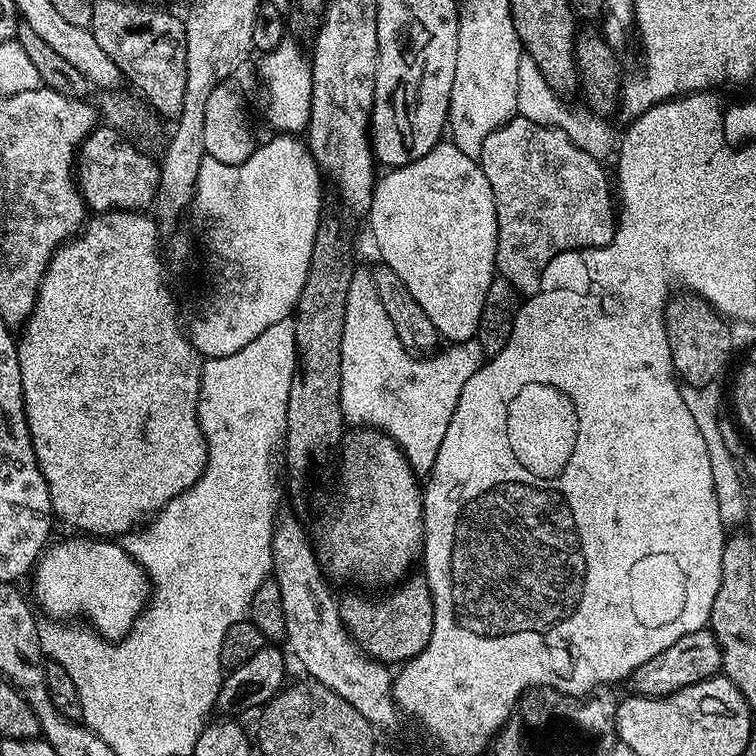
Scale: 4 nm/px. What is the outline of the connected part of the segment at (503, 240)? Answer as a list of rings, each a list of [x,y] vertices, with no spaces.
[[[517,114],[486,134],[478,163],[494,194],[494,210],[498,222],[496,271],[503,279],[510,281],[517,292],[535,293],[541,287],[540,275],[547,270],[548,263],[555,256],[563,257],[573,250],[603,248],[612,240],[614,196],[610,191],[609,173],[607,176],[603,168],[605,165],[586,154],[586,150],[579,148],[560,128],[539,124]]]

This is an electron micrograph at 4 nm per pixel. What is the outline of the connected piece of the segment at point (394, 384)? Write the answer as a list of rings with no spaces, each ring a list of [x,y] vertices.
[[[356,270],[353,274],[346,302],[345,320],[348,322],[345,421],[349,425],[360,424],[356,426],[367,426],[387,434],[398,445],[408,467],[417,477],[427,477],[434,466],[434,458],[438,458],[438,446],[442,446],[442,438],[446,438],[446,426],[450,426],[450,418],[458,406],[462,386],[466,386],[470,374],[474,374],[486,362],[482,346],[473,338],[465,340],[462,344],[452,344],[445,352],[437,351],[431,358],[417,358],[398,338],[394,322],[390,322],[382,306],[382,298],[378,298],[372,272],[368,270]]]

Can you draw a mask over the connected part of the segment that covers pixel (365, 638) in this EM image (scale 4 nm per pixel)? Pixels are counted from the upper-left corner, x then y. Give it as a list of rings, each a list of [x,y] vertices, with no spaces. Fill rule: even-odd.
[[[423,574],[411,576],[399,585],[401,588],[393,594],[392,604],[364,604],[360,596],[348,596],[339,601],[344,622],[356,637],[356,643],[373,660],[379,660],[382,664],[400,666],[413,660],[422,650],[426,650],[430,634],[434,634],[434,606],[428,580]]]

